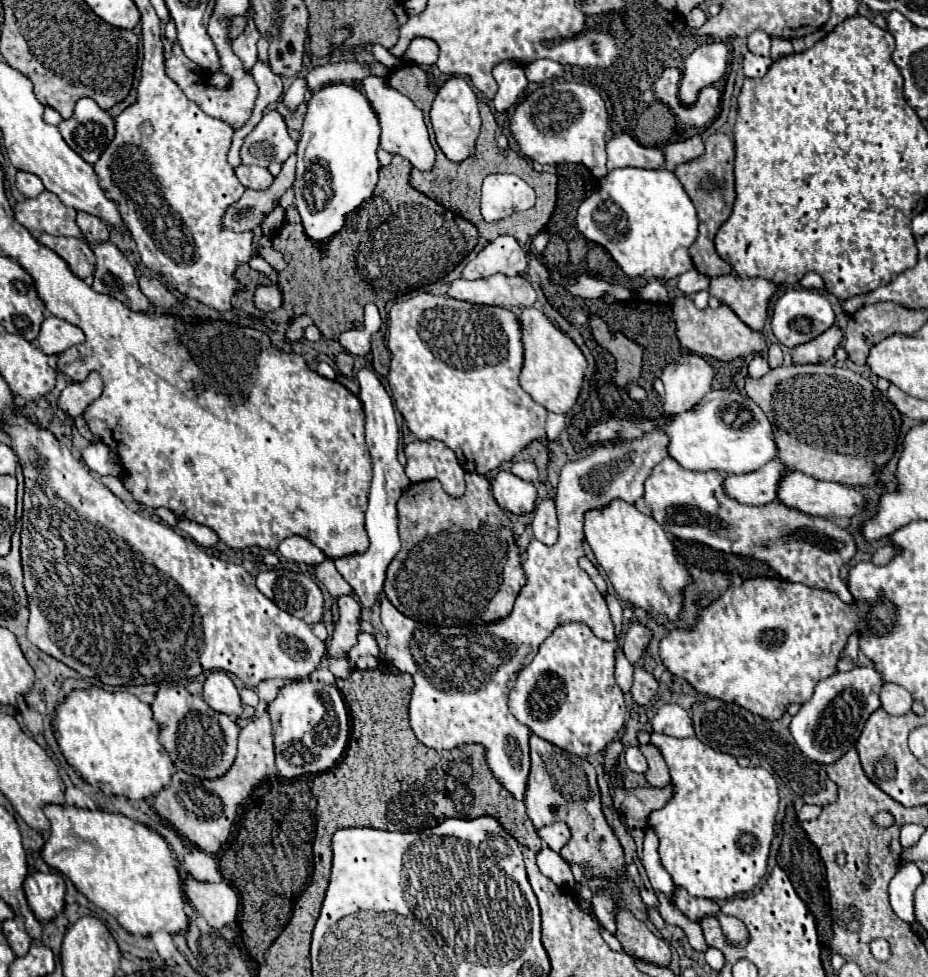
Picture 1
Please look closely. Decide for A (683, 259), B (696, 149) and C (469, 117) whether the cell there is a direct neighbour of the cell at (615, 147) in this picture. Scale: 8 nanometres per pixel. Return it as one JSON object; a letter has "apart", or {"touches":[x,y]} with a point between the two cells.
{"A":{"touches":[637,167]},"B":{"touches":[664,157]},"C":"apart"}

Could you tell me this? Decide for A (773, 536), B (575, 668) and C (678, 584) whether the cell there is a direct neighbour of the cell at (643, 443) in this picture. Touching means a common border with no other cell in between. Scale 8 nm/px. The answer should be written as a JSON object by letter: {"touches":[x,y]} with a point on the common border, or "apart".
{"A":{"touches":[651,474]},"B":{"touches":[544,641]},"C":{"touches":[602,507]}}

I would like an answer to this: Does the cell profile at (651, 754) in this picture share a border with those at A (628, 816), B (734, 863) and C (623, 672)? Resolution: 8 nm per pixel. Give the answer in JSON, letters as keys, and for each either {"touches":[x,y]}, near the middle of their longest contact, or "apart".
{"A":{"touches":[660,787]},"B":{"touches":[663,759]},"C":"apart"}

